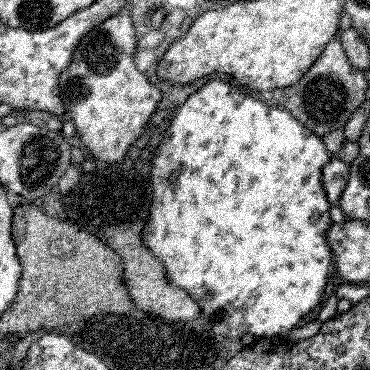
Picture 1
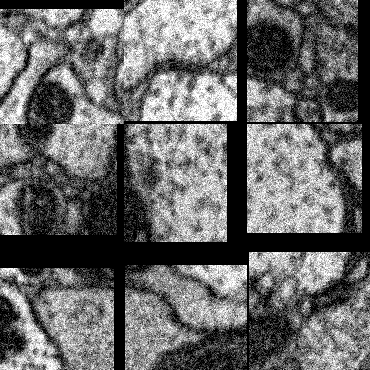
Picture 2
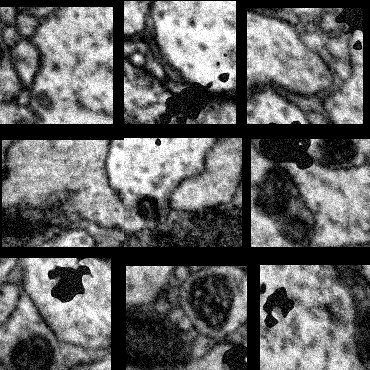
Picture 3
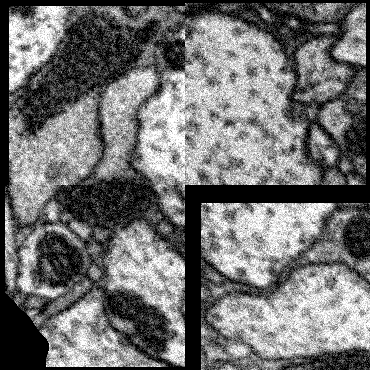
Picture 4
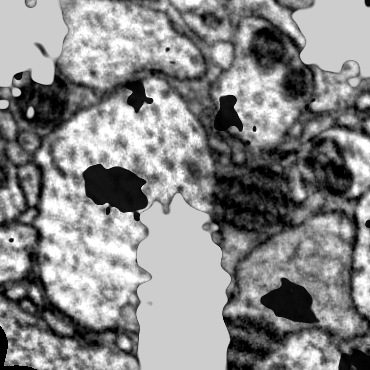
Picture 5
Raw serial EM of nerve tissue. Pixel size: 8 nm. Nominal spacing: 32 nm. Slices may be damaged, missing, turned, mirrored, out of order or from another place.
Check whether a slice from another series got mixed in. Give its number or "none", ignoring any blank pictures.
none

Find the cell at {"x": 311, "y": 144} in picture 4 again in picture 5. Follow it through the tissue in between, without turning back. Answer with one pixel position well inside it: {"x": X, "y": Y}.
{"x": 30, "y": 176}

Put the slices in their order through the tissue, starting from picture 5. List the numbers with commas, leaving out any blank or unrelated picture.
5, 2, 1, 3, 4

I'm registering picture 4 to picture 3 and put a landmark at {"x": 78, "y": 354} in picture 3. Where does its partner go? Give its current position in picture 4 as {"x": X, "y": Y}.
{"x": 319, "y": 254}

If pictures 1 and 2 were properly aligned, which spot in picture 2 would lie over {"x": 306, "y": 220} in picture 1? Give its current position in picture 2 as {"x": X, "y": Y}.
{"x": 301, "y": 154}

